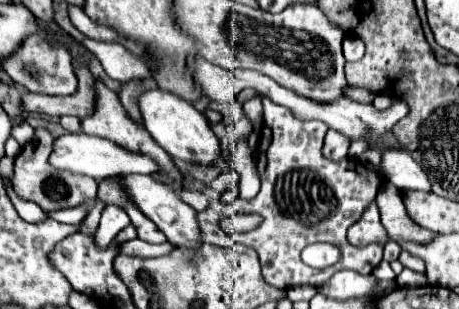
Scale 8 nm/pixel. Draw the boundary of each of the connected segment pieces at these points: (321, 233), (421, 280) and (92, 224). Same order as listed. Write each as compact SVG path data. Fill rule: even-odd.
M263 97L263 121L261 141L255 151L261 191L249 201L235 199L229 205L223 201L211 201L211 205L197 215L203 243L223 245L221 221L237 213L255 213L263 217L259 227L237 235L235 241L253 247L259 253L263 277L273 287L321 287L341 269L369 275L383 259L383 245L369 243L365 247L349 247L345 235L347 229L361 219L361 211L365 211L365 207L377 197L383 177L377 171L367 171L359 159L325 159L321 147L327 127L321 121L299 121L287 107L281 107L267 97ZM315 241L343 245L343 259L327 269L313 269L305 265L301 261L301 251Z
M403 269L397 275L397 285L399 287L423 287L427 283L429 281L427 281L425 273L417 273L417 271L411 271L411 269Z
M97 201L97 205L95 205L95 207L89 211L89 215L83 219L83 225L79 227L79 233L83 233L83 235L89 235L89 237L93 237L93 235L95 235L103 207L105 207L105 203Z

